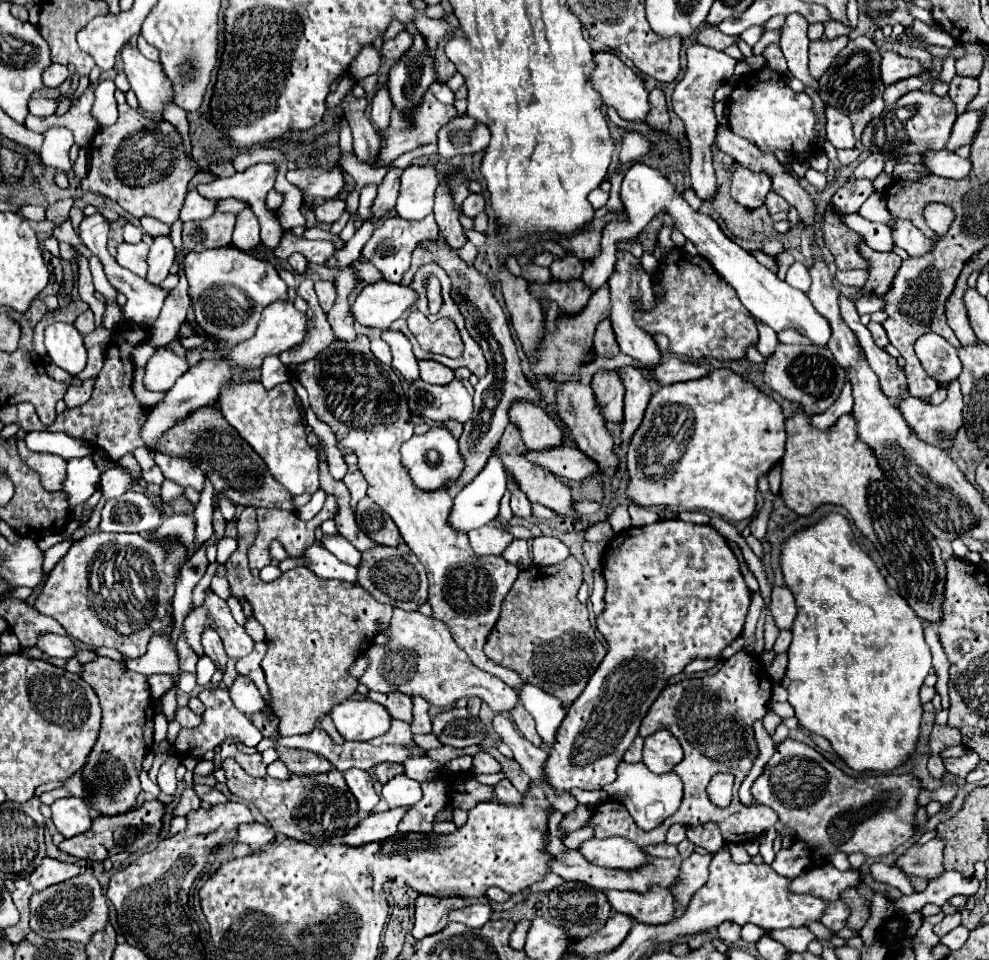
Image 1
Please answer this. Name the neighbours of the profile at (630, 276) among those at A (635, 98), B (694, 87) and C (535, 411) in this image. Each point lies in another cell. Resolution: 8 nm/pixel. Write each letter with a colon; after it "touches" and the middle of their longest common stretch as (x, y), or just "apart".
A: apart
B: apart
C: apart

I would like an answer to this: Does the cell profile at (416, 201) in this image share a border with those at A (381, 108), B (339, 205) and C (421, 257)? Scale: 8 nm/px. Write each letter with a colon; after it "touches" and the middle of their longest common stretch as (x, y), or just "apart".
A: apart
B: apart
C: apart

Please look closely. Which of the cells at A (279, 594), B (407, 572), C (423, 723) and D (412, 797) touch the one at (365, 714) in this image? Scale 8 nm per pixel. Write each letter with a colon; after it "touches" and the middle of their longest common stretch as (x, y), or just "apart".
A: touches (338, 703)
B: apart
C: apart
D: apart

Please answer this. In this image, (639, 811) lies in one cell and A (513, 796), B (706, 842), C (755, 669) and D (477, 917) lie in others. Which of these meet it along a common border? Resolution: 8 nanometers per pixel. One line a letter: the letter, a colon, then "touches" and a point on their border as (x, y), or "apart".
A: apart
B: apart
C: touches (666, 817)
D: apart

